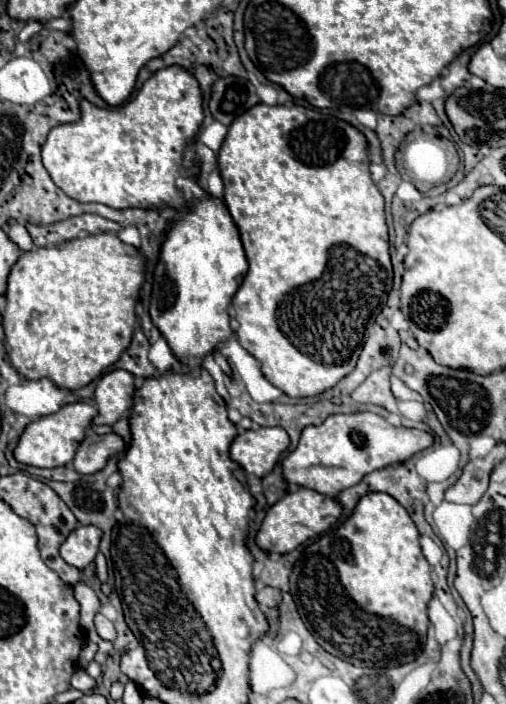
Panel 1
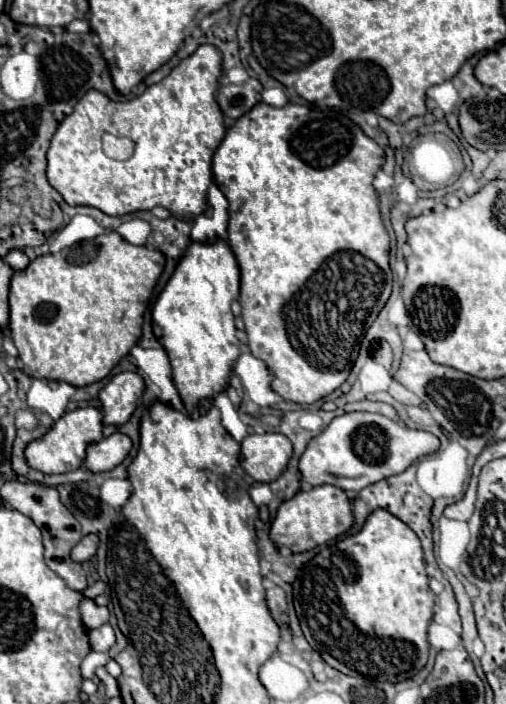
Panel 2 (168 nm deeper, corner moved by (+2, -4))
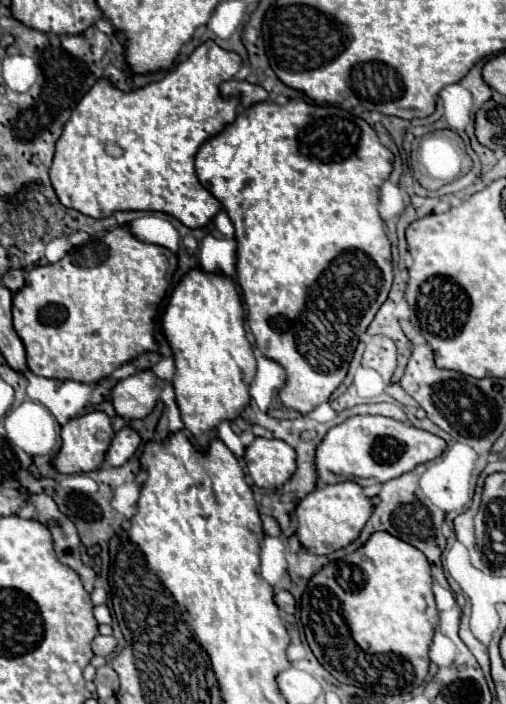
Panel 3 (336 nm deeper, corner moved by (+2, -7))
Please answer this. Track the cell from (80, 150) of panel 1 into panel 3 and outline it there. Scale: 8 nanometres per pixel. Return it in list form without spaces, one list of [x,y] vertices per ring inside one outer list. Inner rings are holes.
[[[207,40],[195,48],[191,58],[177,64],[161,80],[139,90],[123,92],[117,86],[111,86],[109,80],[99,78],[99,82],[95,82],[95,86],[79,100],[57,140],[49,174],[59,202],[91,218],[105,218],[117,210],[157,210],[179,218],[187,228],[205,228],[221,210],[221,204],[199,184],[195,174],[195,154],[201,142],[207,142],[235,120],[239,98],[223,98],[219,94],[219,84],[231,80],[239,68],[239,54],[223,50],[213,40]],[[107,144],[117,144],[123,154],[117,158],[109,156],[105,152]]]

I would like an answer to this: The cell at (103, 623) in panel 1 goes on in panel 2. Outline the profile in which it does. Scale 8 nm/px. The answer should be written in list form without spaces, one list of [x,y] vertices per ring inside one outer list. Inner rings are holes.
[[[105,623],[105,625],[89,631],[89,641],[91,641],[93,651],[109,651],[115,645],[115,633],[113,633],[111,625]]]

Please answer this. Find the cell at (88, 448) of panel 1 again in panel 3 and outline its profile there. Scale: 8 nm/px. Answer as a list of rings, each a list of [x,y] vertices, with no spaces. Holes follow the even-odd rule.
[[[131,426],[121,428],[113,438],[109,452],[105,454],[105,462],[109,466],[123,466],[135,454],[139,444],[141,444],[141,436]]]

